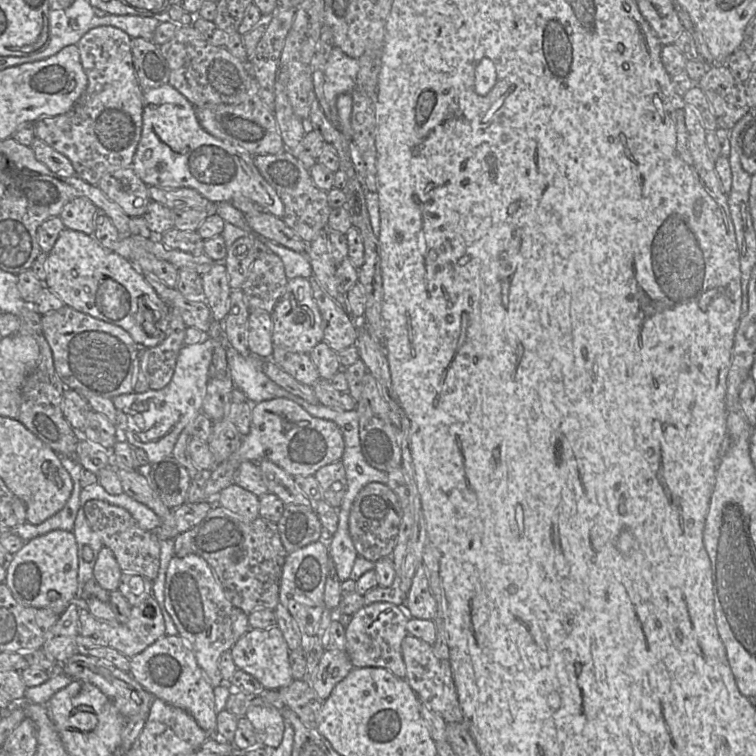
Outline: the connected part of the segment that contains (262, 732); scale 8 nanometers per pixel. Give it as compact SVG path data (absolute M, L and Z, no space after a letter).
M271 705L250 707L245 716L266 748L277 748L283 739L285 719L281 712Z

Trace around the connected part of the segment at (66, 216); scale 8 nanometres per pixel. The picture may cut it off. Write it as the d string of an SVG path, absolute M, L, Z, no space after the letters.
M77 197L68 202L59 217L68 229L93 235L94 217L98 208L86 197Z

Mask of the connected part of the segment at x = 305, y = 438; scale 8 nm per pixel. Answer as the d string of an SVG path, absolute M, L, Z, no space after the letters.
M275 398L255 403L252 405L249 433L242 437L239 448L229 459L207 473L203 485L204 497L215 498L232 485L235 473L243 462L268 460L293 477L314 476L321 467L340 461L344 447L343 435L336 423L313 417L293 400Z

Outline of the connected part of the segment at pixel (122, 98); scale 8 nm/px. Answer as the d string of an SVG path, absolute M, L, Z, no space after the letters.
M98 26L86 32L76 44L88 79L85 91L68 112L34 122L35 137L65 155L71 161L75 175L92 185L97 185L110 172L131 167L140 141L144 91L135 74L131 40L127 33L113 26Z

